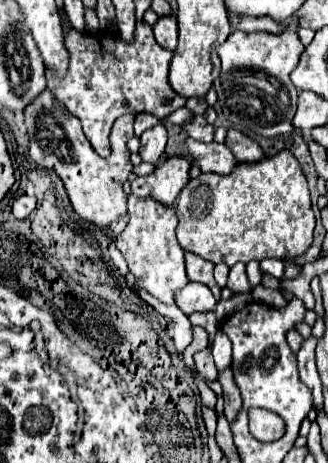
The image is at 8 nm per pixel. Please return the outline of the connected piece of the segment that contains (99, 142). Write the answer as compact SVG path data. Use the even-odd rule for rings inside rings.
M144 21L136 23L136 37L132 43L120 41L118 33L114 37L114 31L110 29L100 31L98 37L90 37L74 27L64 31L64 43L70 53L68 73L60 77L46 67L48 89L74 117L80 119L82 131L100 157L108 157L110 153L108 135L118 117L126 113L150 113L158 119L164 119L186 103L186 99L176 95L168 83L168 65L172 53L156 43L152 27Z

